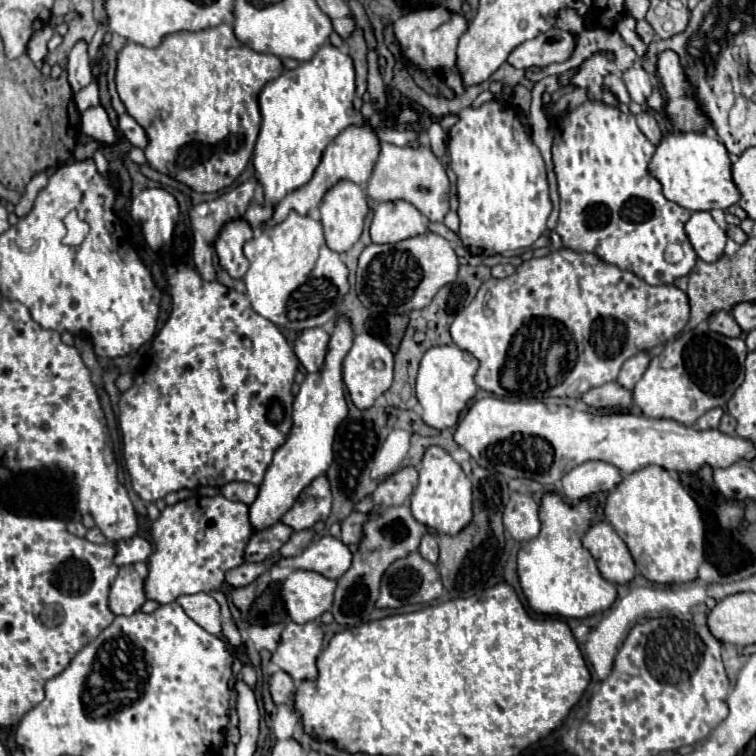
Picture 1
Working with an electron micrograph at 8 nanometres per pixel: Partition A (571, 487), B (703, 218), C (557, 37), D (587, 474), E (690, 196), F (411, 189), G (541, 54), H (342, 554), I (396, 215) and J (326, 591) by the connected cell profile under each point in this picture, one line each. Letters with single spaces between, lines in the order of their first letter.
A D
B
C G
E
F
H
I
J

